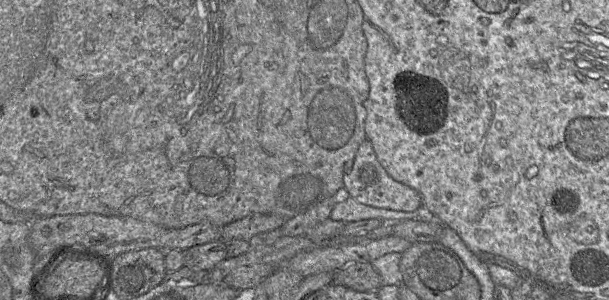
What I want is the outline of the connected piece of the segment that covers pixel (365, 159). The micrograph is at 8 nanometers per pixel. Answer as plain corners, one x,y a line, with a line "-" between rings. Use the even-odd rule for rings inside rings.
368,139
360,145
352,169
344,176
343,181
344,195
361,204
403,212
416,212
423,208
420,194
411,187
394,180
382,167

